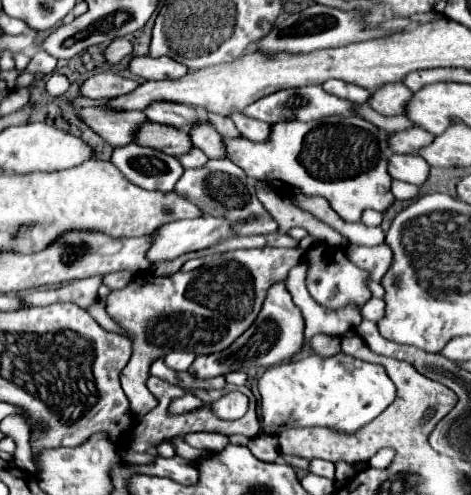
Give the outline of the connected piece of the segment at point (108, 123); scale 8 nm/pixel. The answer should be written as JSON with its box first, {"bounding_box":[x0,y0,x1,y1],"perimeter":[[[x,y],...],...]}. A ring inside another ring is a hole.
{"bounding_box":[79,107,149,147],"perimeter":[[[83,107],[79,113],[111,147],[133,143],[137,129],[149,121],[139,111],[109,111],[107,107]]]}

